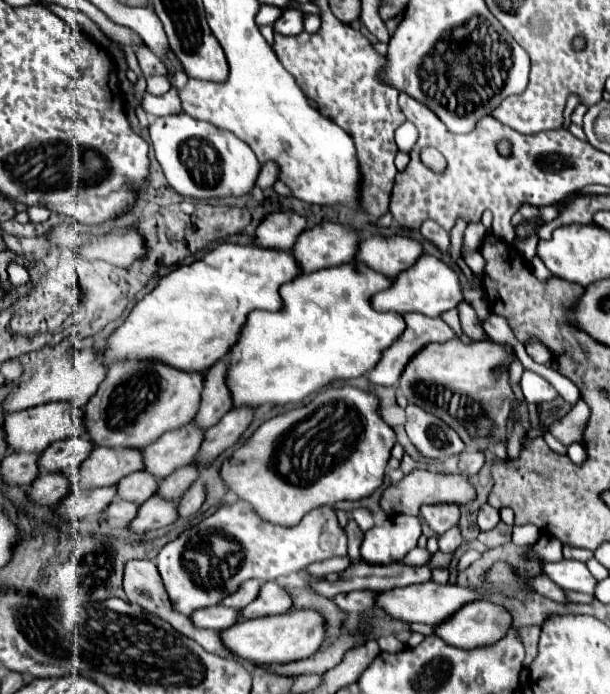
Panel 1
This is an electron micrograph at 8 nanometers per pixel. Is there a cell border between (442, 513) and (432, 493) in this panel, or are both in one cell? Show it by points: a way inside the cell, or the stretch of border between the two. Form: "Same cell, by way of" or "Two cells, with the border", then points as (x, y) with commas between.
Two cells, with the border (419, 516), (419, 510), (424, 505), (437, 505), (438, 503), (455, 503), (459, 506)

